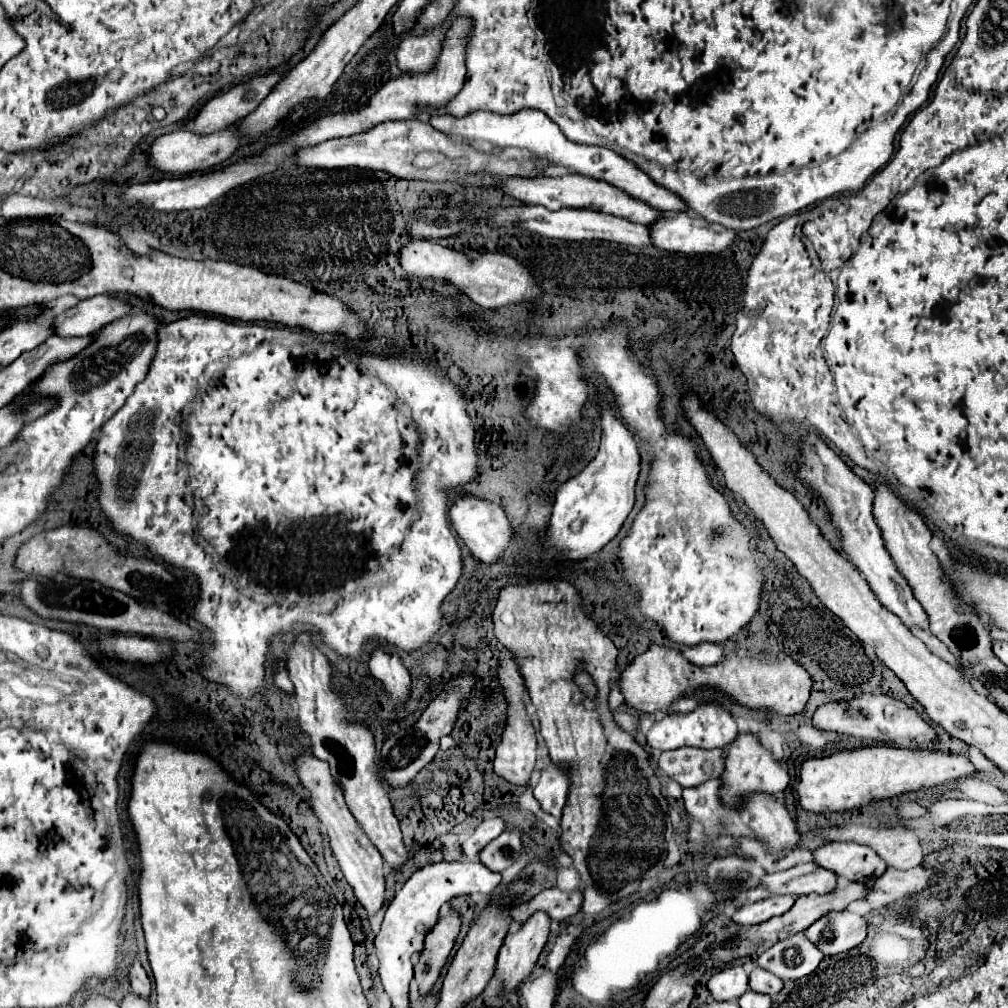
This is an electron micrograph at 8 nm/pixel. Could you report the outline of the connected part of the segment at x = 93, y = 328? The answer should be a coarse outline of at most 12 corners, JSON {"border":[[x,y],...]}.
{"border":[[111,294],[81,300],[55,316],[55,334],[85,336],[131,312]]}

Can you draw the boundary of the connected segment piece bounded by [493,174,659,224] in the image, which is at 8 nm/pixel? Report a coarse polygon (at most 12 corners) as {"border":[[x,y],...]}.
{"border":[[581,174],[493,180],[549,210],[587,208],[649,224],[657,208]]}

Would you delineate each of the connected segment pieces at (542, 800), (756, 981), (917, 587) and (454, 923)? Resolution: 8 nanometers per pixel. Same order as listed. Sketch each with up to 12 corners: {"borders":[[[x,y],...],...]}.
{"borders":[[[551,764],[533,796],[559,818],[569,794],[566,770]],[[755,968],[749,974],[753,992],[775,996],[783,980],[769,970]],[[889,486],[873,518],[885,548],[963,662],[993,654],[989,630],[959,602],[929,548],[931,532]],[[445,904],[413,956],[415,984],[429,996],[459,936],[461,918]]]}

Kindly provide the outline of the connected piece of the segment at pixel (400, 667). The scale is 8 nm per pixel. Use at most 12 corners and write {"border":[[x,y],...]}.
{"border":[[373,650],[369,670],[395,704],[409,696],[409,672],[397,652]]}

